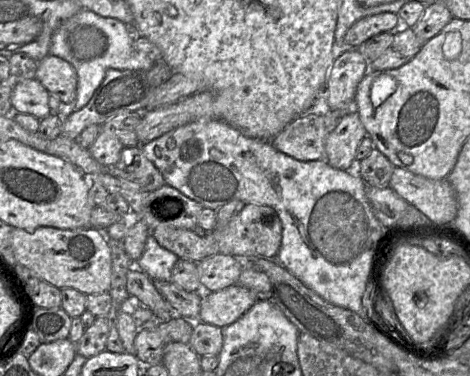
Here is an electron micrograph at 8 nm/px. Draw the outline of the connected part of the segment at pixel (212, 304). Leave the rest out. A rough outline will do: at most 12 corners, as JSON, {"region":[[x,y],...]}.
{"region":[[238,284],[202,293],[200,320],[225,328],[257,299]]}

